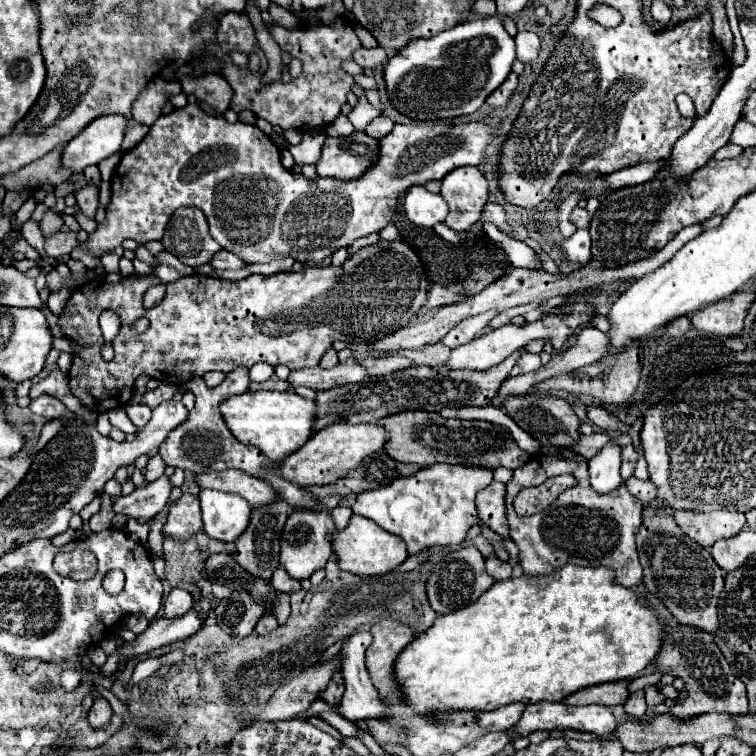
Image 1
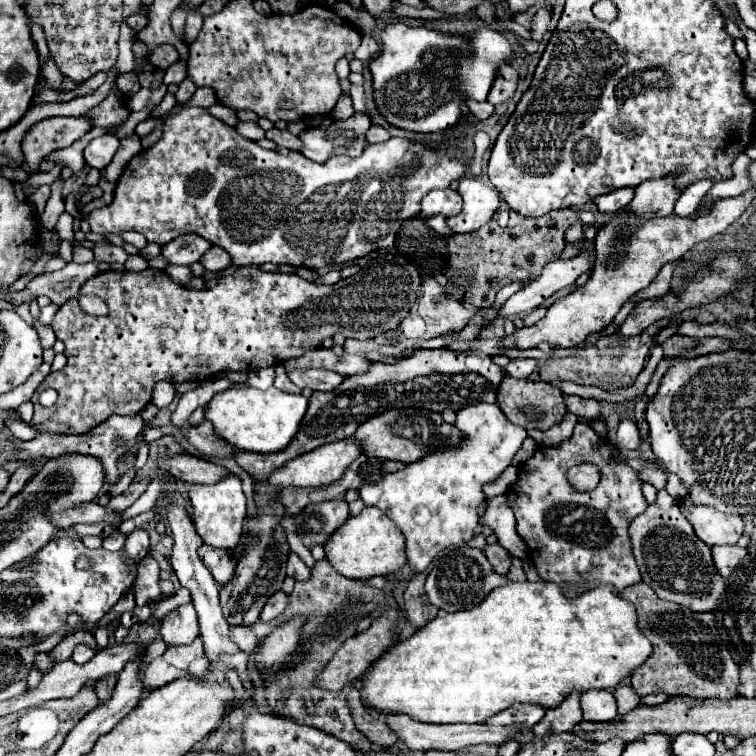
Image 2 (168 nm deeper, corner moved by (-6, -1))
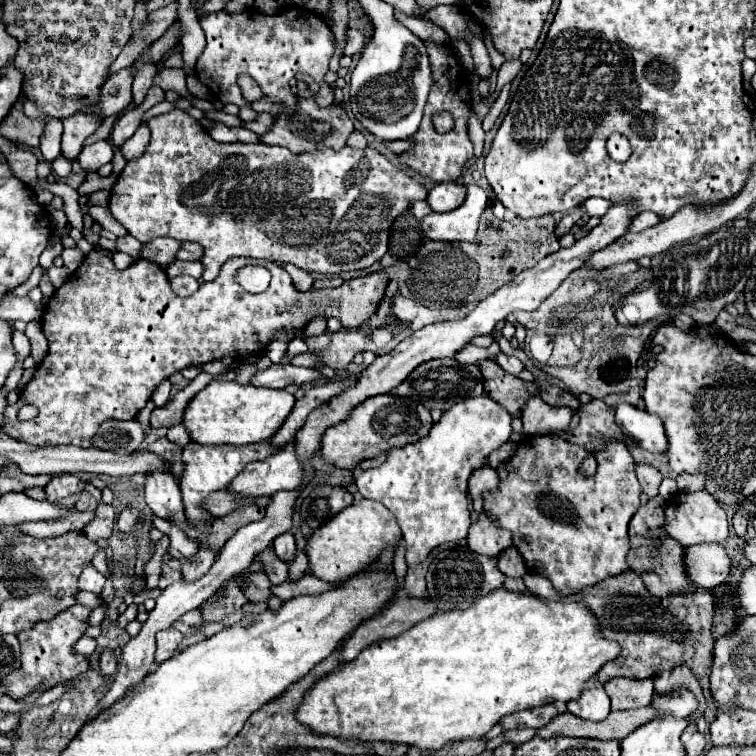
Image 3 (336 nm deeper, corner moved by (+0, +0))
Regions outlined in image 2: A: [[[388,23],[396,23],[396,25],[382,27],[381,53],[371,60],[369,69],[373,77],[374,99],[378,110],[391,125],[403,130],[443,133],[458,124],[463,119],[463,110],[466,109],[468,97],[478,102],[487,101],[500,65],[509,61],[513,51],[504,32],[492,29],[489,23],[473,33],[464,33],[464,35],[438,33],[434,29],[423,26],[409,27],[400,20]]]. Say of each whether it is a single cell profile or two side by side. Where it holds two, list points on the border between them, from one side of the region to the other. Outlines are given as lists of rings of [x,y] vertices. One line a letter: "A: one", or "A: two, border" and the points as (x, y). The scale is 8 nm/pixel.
A: one

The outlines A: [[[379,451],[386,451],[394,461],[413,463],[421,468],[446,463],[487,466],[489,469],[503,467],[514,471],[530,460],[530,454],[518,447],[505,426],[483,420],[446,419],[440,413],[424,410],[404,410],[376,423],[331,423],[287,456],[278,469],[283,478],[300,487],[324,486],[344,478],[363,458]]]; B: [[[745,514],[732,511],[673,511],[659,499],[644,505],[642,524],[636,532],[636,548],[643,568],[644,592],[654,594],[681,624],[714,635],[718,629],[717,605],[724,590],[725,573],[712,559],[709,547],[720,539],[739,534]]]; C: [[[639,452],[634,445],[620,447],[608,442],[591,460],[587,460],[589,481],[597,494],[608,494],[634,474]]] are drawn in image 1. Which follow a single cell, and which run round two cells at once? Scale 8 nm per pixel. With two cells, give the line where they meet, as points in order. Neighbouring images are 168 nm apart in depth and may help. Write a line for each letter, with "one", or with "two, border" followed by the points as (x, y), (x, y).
A: two, border (374, 423), (380, 425), (386, 432), (386, 441), (382, 446), (383, 450)
B: two, border (673, 511), (673, 518), (677, 525), (687, 535), (708, 549)
C: two, border (621, 447), (620, 477), (623, 481)

